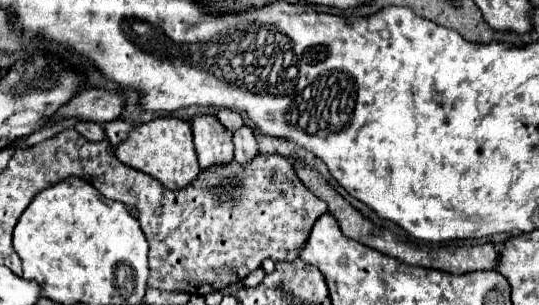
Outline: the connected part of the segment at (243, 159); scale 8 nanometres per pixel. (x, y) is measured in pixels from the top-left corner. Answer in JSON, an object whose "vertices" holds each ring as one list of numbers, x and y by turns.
{"vertices":[[247,126,239,128,233,134,233,144,235,144,235,160,239,164,247,164,249,160,253,160,253,156,257,156,257,142,251,128]]}

